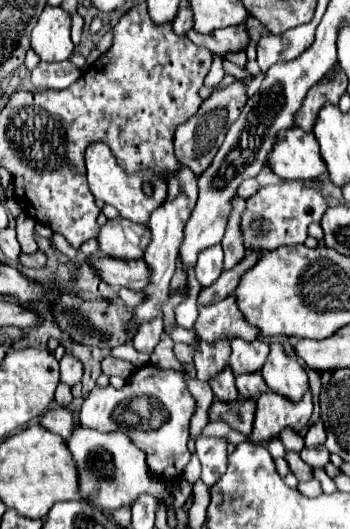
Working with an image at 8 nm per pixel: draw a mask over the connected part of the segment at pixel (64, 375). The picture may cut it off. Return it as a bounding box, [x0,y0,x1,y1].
[60,354,82,386]

